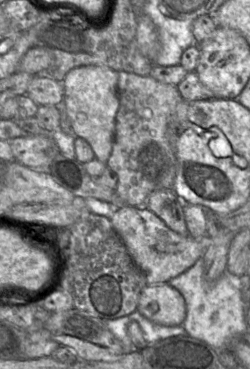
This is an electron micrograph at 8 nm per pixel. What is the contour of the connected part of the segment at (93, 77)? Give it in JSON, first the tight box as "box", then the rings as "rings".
{"box":[64,65,119,163],"rings":[[[98,65],[79,66],[70,70],[64,79],[64,102],[74,136],[86,140],[95,158],[106,163],[113,148],[119,108],[117,71]]]}

